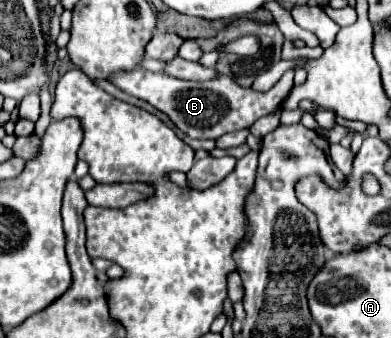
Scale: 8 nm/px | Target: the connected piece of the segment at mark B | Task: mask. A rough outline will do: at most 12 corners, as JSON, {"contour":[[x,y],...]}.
{"contour":[[144,68],[108,82],[216,140],[278,110],[292,70],[268,92],[228,76],[188,82]]}

